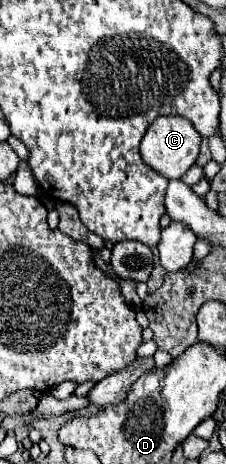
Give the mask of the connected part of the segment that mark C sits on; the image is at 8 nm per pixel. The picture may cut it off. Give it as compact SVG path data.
M158 116L146 130L142 144L140 144L140 154L144 162L158 170L164 178L168 180L178 180L198 158L202 136L196 132L190 120L184 116Z

